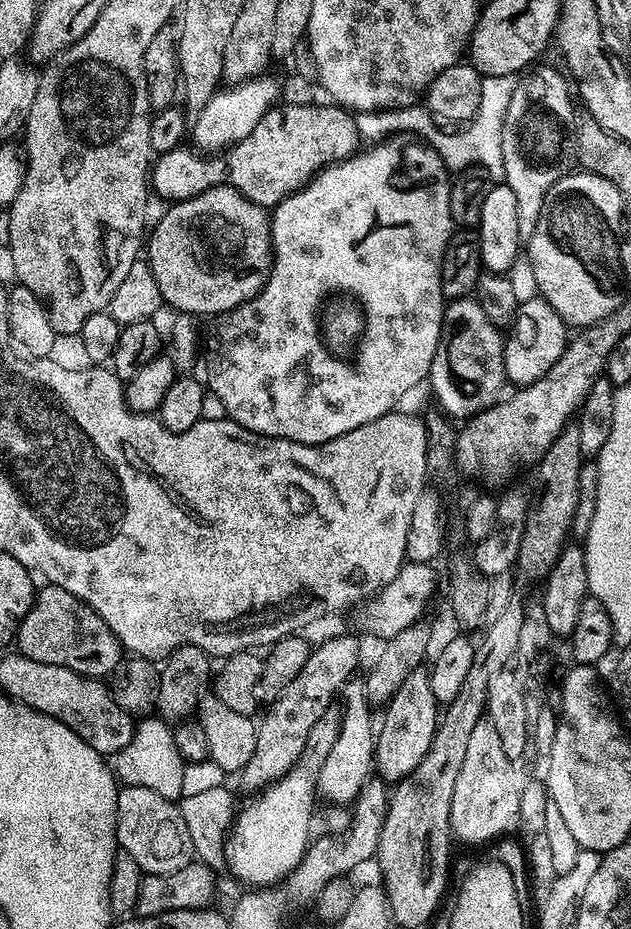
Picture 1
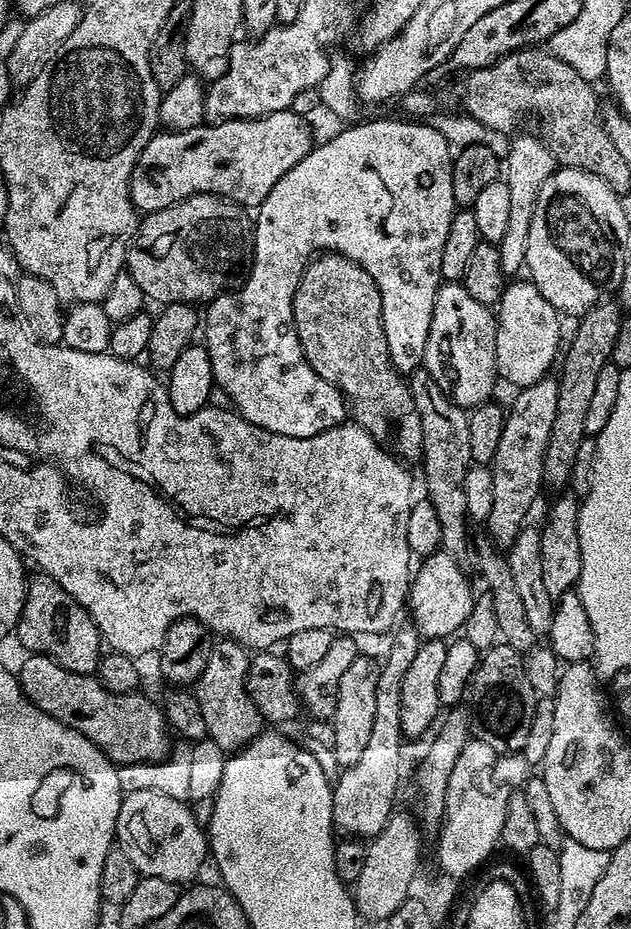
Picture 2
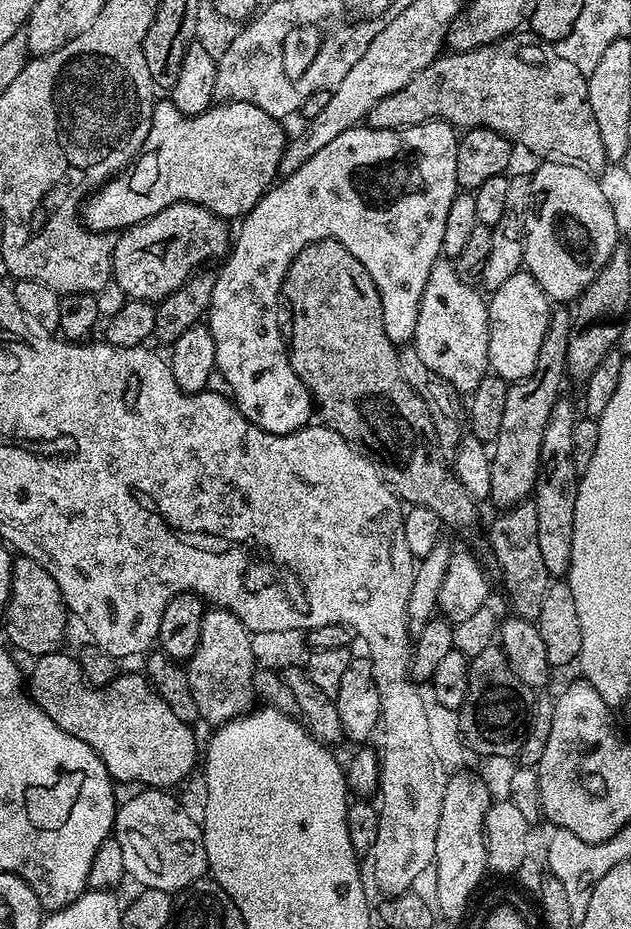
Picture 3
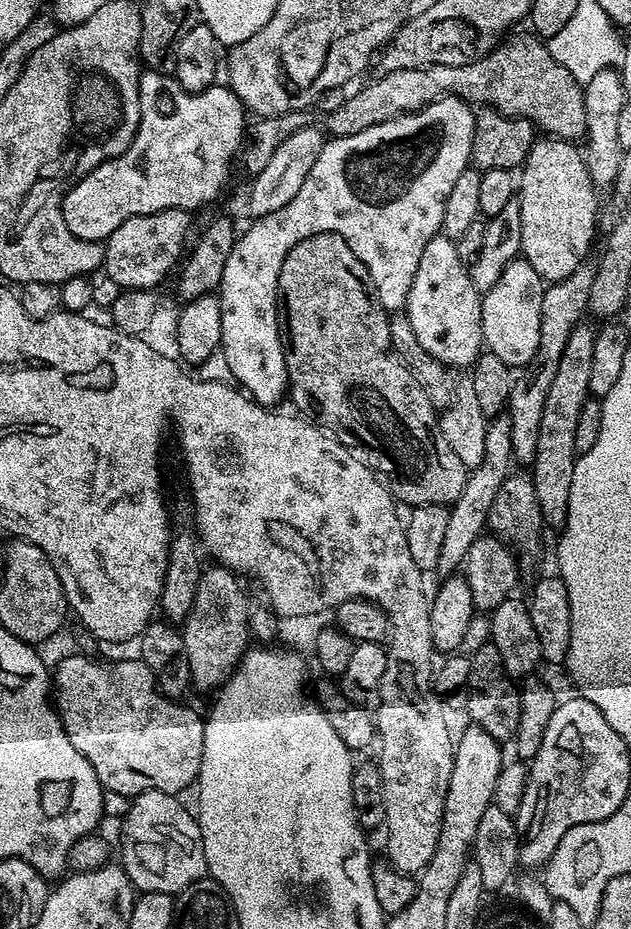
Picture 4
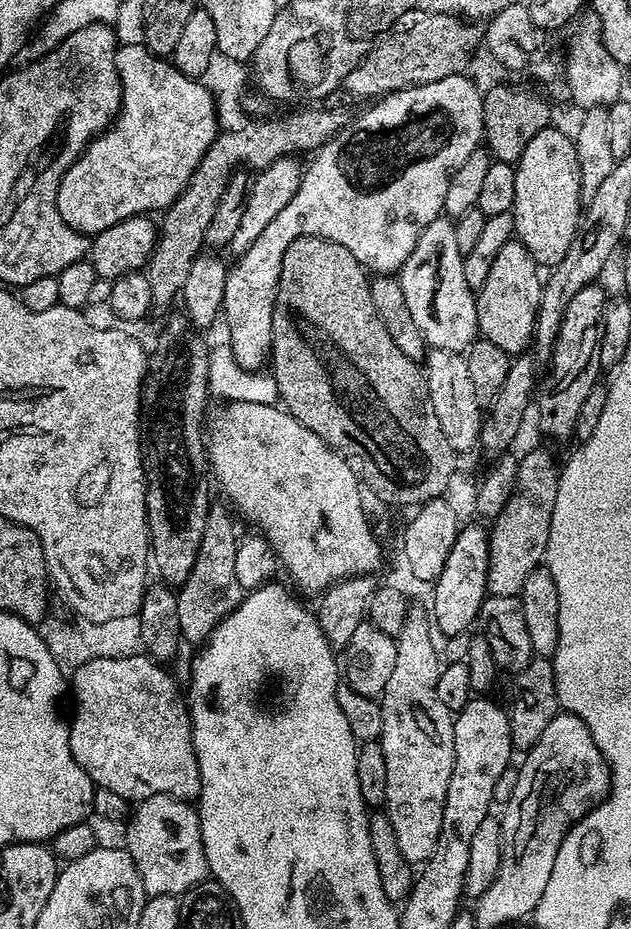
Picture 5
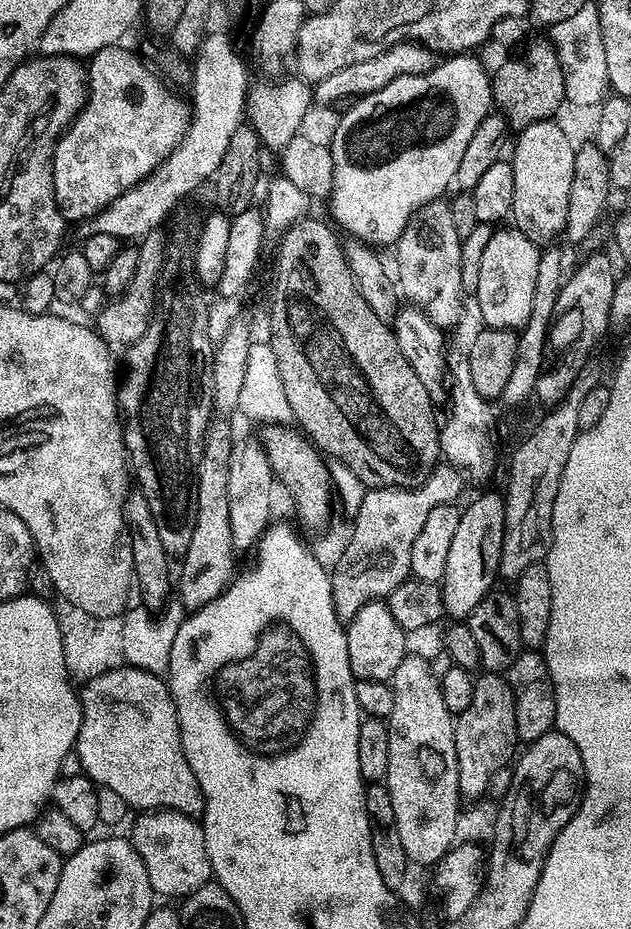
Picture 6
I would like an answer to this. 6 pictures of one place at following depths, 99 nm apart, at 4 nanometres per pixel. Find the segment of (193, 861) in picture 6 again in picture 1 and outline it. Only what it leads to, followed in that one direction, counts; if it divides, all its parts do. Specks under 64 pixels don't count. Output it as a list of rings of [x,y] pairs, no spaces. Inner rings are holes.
[[[124,786],[116,793],[116,839],[144,874],[170,874],[194,860],[189,831],[179,807],[142,786]]]

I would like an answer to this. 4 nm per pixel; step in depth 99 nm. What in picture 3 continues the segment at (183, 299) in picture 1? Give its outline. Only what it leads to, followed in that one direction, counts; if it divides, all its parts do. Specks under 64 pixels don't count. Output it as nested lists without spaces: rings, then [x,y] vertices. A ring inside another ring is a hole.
[[[171,204],[158,214],[146,218],[142,222],[132,224],[123,229],[115,237],[116,245],[112,251],[112,279],[124,291],[129,300],[150,300],[159,302],[165,300],[178,286],[182,286],[192,277],[193,272],[203,269],[207,260],[219,261],[227,257],[230,251],[229,221],[222,216],[216,216],[210,209],[200,204]]]

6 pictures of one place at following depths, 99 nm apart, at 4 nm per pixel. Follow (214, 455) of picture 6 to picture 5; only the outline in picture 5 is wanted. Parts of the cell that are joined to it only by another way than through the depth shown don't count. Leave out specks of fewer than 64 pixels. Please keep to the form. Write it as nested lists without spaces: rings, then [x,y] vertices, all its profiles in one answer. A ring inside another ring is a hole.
[[[213,503],[209,507],[206,530],[202,530],[202,542],[198,546],[198,558],[194,558],[194,568],[190,570],[190,578],[186,578],[186,582],[180,585],[176,592],[181,637],[187,643],[189,640],[190,643],[196,644],[195,646],[203,645],[210,633],[239,606],[246,595],[246,591],[238,584],[238,577],[235,574],[235,552],[238,543],[235,522],[237,521],[230,515],[229,509],[223,503],[220,504]]]

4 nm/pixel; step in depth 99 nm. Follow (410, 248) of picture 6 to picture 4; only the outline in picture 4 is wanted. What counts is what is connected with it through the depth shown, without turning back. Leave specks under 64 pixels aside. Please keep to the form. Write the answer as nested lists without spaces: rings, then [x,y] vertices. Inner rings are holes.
[[[443,234],[435,236],[426,242],[426,250],[422,250],[418,274],[414,274],[406,305],[410,326],[414,326],[414,335],[418,342],[422,342],[426,354],[449,369],[471,369],[484,348],[480,309],[482,293],[474,290],[468,269],[465,260],[458,258],[456,242]]]

